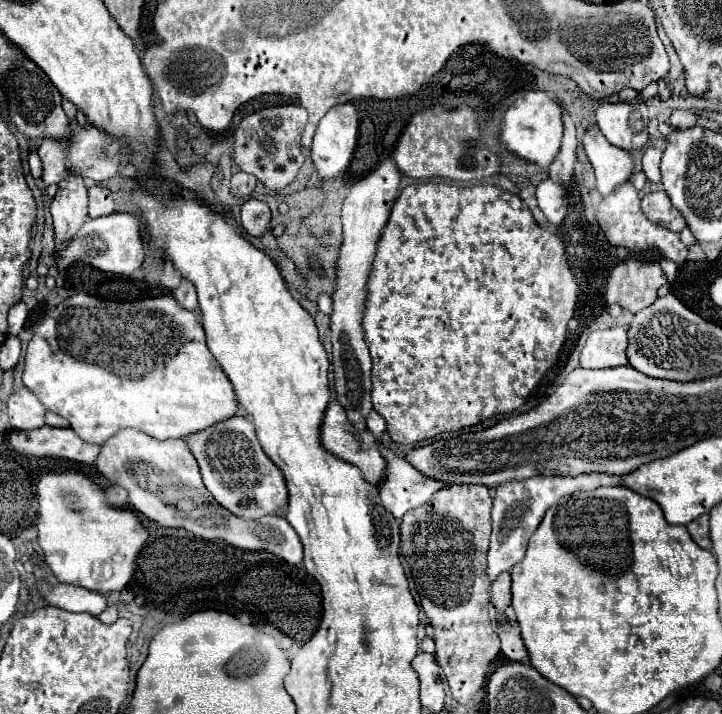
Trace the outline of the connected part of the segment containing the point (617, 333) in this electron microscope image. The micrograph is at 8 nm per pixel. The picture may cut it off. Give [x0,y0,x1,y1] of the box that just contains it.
[581,327,627,369]

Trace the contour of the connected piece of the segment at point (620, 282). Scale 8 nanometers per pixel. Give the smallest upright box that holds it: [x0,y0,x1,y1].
[605,258,667,313]

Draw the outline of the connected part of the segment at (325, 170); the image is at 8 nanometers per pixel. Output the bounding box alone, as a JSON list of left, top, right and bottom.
[311,103,359,179]

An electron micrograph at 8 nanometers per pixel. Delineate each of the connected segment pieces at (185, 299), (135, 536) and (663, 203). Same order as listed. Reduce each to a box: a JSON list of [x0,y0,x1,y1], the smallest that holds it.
[[173,279,199,311],[37,471,149,587],[641,191,687,233]]

